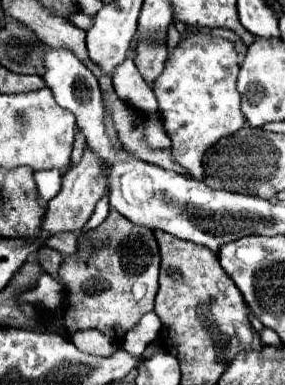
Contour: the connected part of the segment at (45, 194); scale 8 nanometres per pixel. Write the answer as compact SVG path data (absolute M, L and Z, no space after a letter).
M37 170L35 172L35 184L37 184L39 196L45 202L49 202L61 190L61 172L59 170Z

